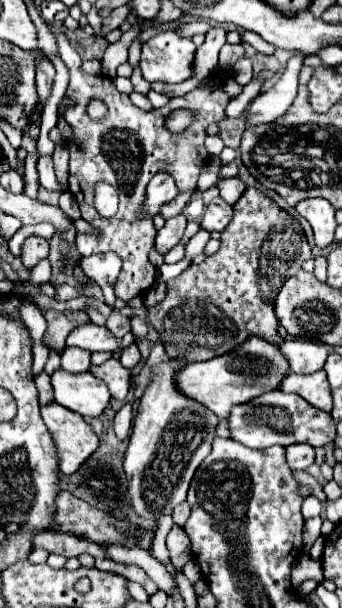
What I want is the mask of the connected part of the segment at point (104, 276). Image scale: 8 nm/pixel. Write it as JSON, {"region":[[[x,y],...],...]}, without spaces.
{"region":[[[95,254],[95,256],[89,256],[89,258],[81,258],[79,266],[83,268],[83,272],[89,278],[93,278],[101,286],[101,290],[105,292],[105,304],[111,310],[117,310],[115,308],[113,282],[115,282],[115,276],[119,276],[119,270],[121,270],[119,256],[115,256],[115,254]]]}

